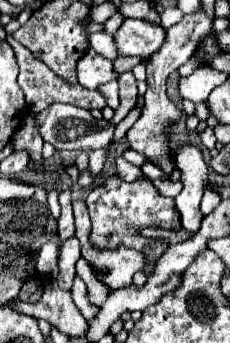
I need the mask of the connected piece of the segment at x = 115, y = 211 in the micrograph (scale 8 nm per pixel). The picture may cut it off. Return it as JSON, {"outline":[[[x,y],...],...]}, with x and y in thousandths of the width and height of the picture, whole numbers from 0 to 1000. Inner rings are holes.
{"outline":[[[513,510],[470,516],[443,539],[409,545],[391,569],[374,574],[391,638],[400,638],[400,679],[391,708],[426,726],[504,726],[513,714],[574,720],[591,732],[617,732],[635,714],[730,714],[713,697],[652,697],[617,691],[609,673],[626,662],[704,662],[739,673],[791,668],[783,621],[765,615],[765,592],[748,574],[704,574],[670,534],[643,516],[617,516],[600,528],[539,528]]]}

